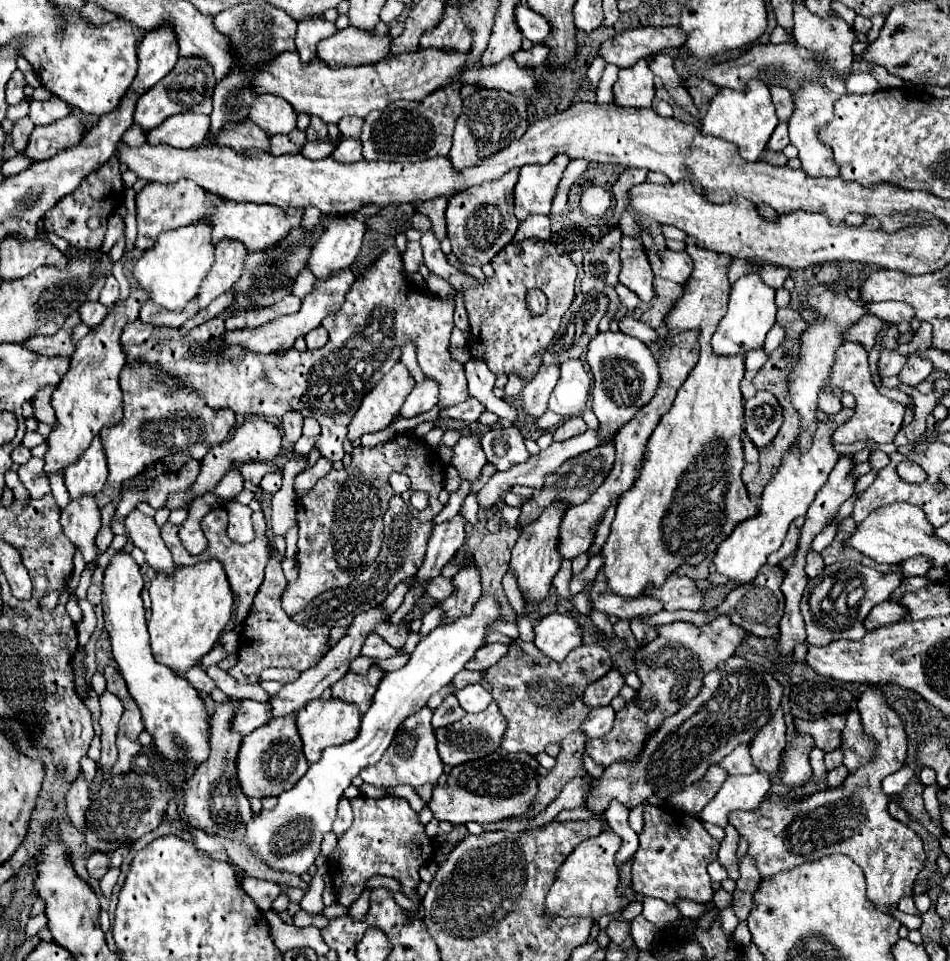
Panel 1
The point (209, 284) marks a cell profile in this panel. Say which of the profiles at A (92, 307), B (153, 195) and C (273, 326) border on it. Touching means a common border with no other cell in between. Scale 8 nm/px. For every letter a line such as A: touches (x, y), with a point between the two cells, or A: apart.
A: apart
B: touches (236, 240)
C: apart

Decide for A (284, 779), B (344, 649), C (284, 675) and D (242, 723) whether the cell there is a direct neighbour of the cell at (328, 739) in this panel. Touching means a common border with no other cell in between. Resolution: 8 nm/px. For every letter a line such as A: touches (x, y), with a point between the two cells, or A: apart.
A: touches (301, 739)
B: touches (308, 702)
C: apart
D: apart

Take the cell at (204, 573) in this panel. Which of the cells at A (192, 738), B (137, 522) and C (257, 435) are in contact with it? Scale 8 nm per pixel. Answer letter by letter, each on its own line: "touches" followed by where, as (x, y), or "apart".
A: touches (154, 657)
B: touches (168, 575)
C: apart

